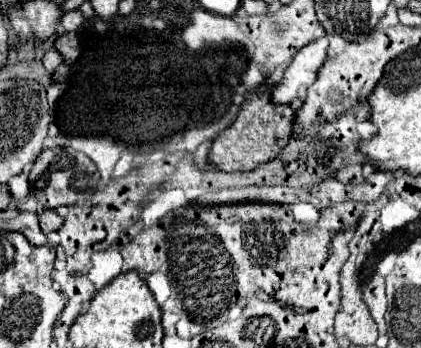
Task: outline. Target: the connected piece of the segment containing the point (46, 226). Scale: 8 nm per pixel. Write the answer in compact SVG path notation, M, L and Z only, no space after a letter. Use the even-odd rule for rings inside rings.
M48 209L48 211L44 211L42 215L40 215L40 229L48 235L48 233L52 233L52 231L58 231L60 227L62 227L62 223L64 223L64 219L60 217L60 215L56 215L52 209Z

